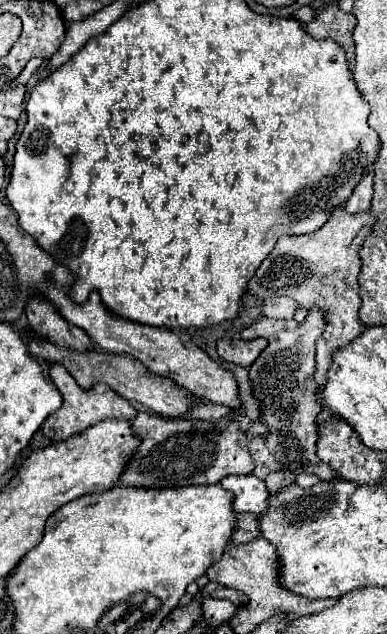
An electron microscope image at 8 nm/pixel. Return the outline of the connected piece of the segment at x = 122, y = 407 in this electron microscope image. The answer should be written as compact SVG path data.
M53 364L51 366L51 380L55 382L55 386L59 388L61 396L63 396L63 406L53 412L41 426L43 434L51 440L51 442L59 442L65 440L67 436L73 436L77 432L87 430L89 426L97 424L99 420L107 420L107 418L123 418L123 420L133 420L137 416L137 410L119 394L115 394L107 384L97 382L91 388L83 388L75 382L75 378L61 366L61 364Z

